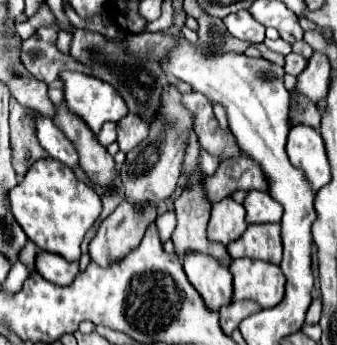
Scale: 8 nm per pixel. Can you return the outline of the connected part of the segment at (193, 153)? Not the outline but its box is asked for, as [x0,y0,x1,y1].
[172,132,232,266]

